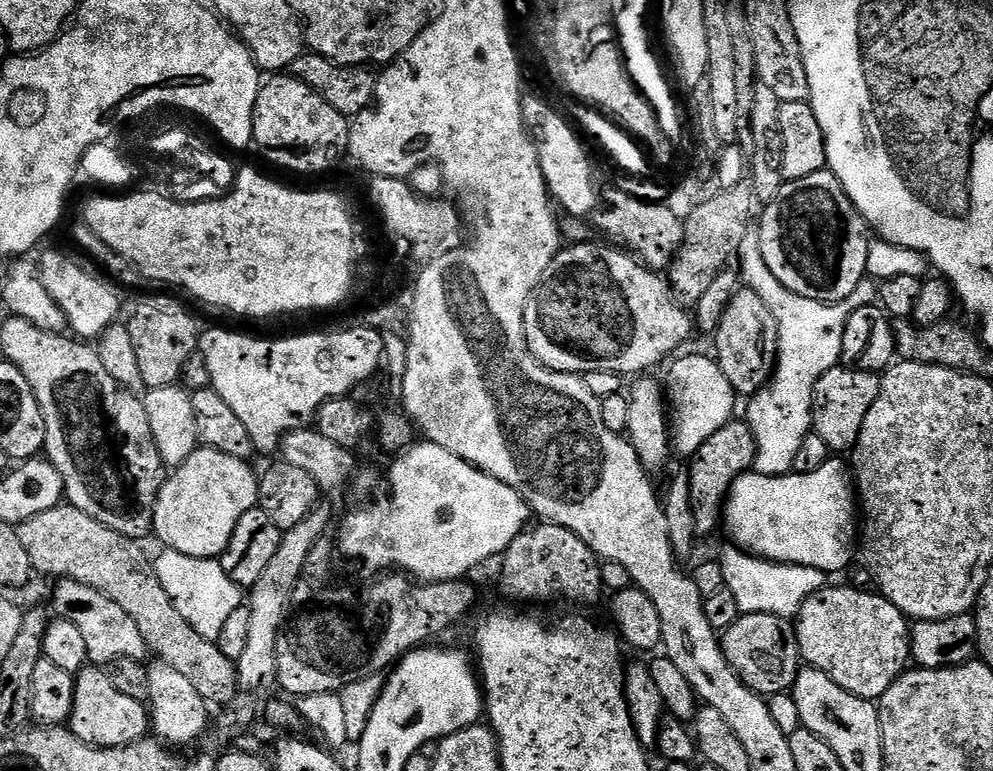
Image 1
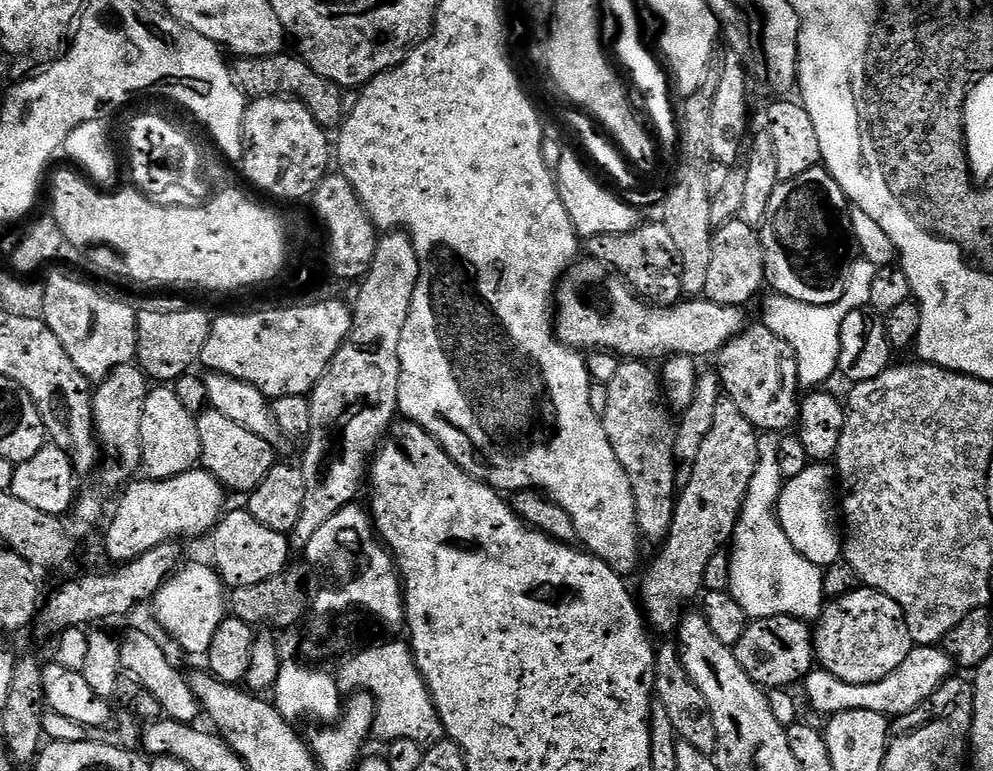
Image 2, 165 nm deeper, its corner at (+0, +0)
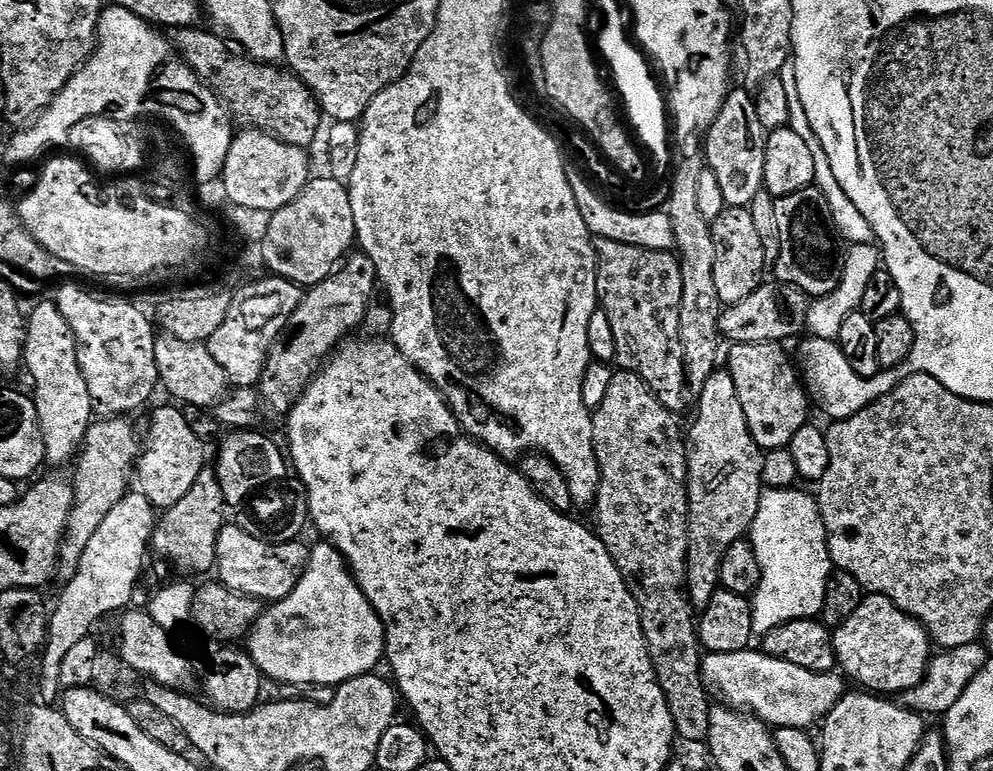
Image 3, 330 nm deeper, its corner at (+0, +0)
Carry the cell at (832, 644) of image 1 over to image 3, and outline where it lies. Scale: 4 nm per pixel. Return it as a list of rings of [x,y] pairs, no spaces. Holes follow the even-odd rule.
[[[875,594],[865,595],[862,606],[858,606],[850,622],[835,629],[832,641],[836,663],[841,669],[844,667],[843,675],[849,681],[857,680],[861,689],[872,694],[903,694],[918,686],[934,652],[928,631],[914,617],[898,610],[890,598]]]

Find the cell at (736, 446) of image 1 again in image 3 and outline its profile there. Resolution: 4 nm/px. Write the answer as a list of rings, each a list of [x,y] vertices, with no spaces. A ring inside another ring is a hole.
[[[718,370],[714,374],[710,374],[706,386],[698,393],[698,400],[700,400],[700,413],[697,414],[692,429],[687,429],[686,432],[688,450],[688,599],[691,600],[693,609],[702,610],[706,606],[710,606],[710,598],[714,598],[714,594],[720,588],[722,558],[726,558],[726,550],[730,550],[730,546],[734,546],[734,542],[745,539],[751,533],[752,523],[758,514],[760,494],[765,491],[762,482],[762,462],[764,461],[765,449],[760,448],[758,442],[754,442],[754,438],[750,434],[746,413],[742,410],[742,402],[738,402],[738,389],[734,386],[734,378],[728,371]]]

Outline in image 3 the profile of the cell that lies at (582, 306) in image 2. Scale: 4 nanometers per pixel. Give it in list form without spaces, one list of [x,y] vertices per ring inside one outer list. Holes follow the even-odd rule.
[[[779,282],[761,283],[754,294],[742,298],[742,302],[727,305],[720,313],[720,334],[732,344],[780,344],[791,336],[799,337],[808,327],[810,297],[793,284]]]

